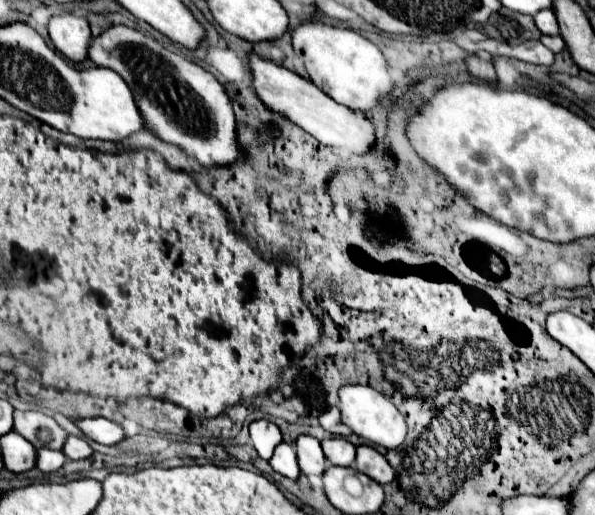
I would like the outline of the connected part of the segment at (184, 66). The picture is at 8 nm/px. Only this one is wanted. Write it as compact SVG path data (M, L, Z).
M125 25L105 29L91 41L87 55L97 67L113 69L123 77L133 93L145 131L179 147L187 157L197 159L205 169L233 165L233 161L239 161L245 155L245 149L237 139L231 99L213 73L177 53L171 53L153 37Z

